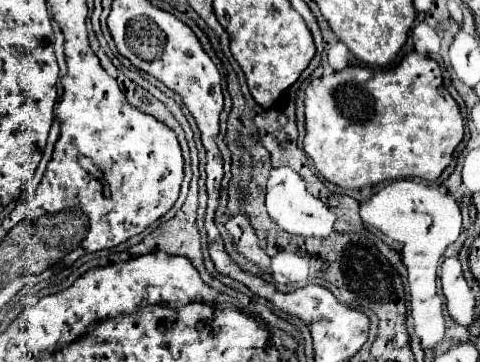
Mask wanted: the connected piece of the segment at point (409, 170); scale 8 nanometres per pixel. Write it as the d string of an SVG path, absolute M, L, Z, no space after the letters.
M416 51L402 57L396 67L374 69L350 65L328 77L314 79L306 87L306 137L304 151L312 157L314 167L330 183L344 189L362 189L380 181L426 179L436 181L450 165L452 153L464 137L464 119L460 107L442 83L442 71L430 57Z

